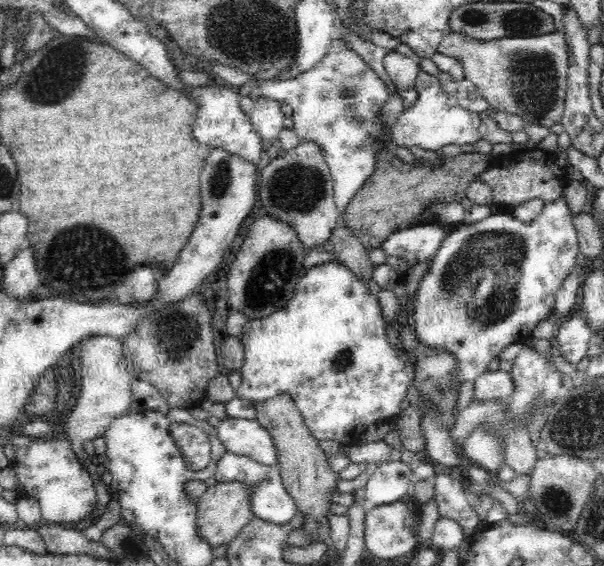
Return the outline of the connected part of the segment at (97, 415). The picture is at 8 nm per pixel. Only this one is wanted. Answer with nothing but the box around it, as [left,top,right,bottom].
[66,335,133,458]

